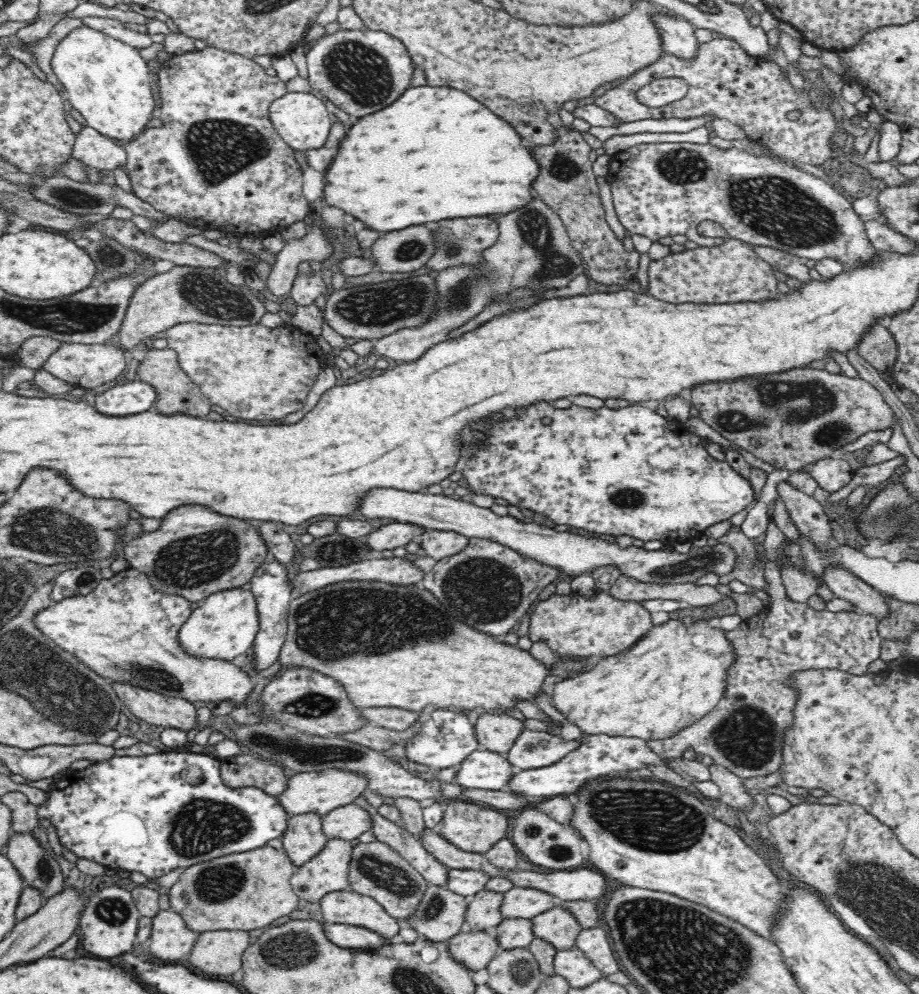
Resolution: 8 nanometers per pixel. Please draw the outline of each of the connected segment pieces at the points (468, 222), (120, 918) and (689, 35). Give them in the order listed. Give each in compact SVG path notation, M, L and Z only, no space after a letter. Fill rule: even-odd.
M488 216L478 218L464 218L464 220L444 220L438 222L435 229L435 241L437 242L436 254L425 264L432 268L432 273L444 268L458 266L458 264L476 264L482 260L482 251L490 248L498 240L498 223Z
M116 885L105 887L97 895L89 898L87 907L81 914L78 926L81 932L80 946L102 958L112 958L131 951L140 917L130 887Z
M664 7L660 11L649 13L653 24L660 34L662 51L671 53L682 59L690 59L696 55L699 48L695 38L695 28L684 18L668 12Z

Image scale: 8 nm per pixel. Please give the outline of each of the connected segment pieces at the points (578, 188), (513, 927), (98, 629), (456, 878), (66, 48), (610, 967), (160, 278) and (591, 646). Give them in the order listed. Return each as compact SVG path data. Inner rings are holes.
M561 127L556 132L556 144L538 146L532 155L540 165L540 176L532 184L538 198L544 201L562 219L572 246L579 252L586 264L590 278L603 285L626 284L635 279L638 272L640 253L622 245L604 217L604 207L592 171L591 148L576 129Z
M506 918L495 929L494 934L504 949L524 948L537 936L530 918Z
M129 568L125 569L122 572L114 575L110 579L102 579L98 586L87 595L84 596L73 596L69 599L64 599L60 604L54 604L52 608L46 608L46 610L41 610L36 613L36 627L40 629L42 634L44 634L48 639L51 639L54 644L59 646L61 649L64 648L66 652L72 653L72 656L80 659L80 662L83 662L88 668L91 668L96 674L103 676L108 681L110 680L119 680L120 682L128 682L130 684L137 684L140 688L145 688L146 690L152 690L154 692L159 692L166 696L172 696L176 698L183 698L188 700L191 703L200 700L200 702L205 702L205 705L208 702L214 702L219 705L221 702L229 702L234 706L234 710L241 706L247 706L247 700L254 690L254 679L241 668L238 668L233 661L230 660L221 660L221 659L212 659L204 658L203 656L196 656L195 654L189 654L186 652L180 645L180 630L182 630L183 624L190 618L192 614L192 608L190 607L191 602L182 596L170 595L162 591L156 590L152 585L151 581L148 580L148 577L142 575L138 570Z
M450 868L444 886L456 894L472 898L485 888L490 876L485 870L477 868Z
M76 28L56 46L51 67L58 81L64 85L65 98L71 102L72 108L86 119L88 127L94 128L108 139L114 142L122 141L128 146L134 139L139 138L139 134L142 134L148 125L153 124L150 118L155 116L157 107L154 105L148 64L136 48L102 32L90 28Z
M603 927L582 929L576 937L575 946L600 969L604 977L620 972L620 966L610 947L608 932Z
M175 265L164 273L145 280L134 292L115 340L124 351L134 348L144 338L166 331L175 324L196 322L222 326L248 326L258 324L266 314L265 302L249 288L239 288L226 281L210 268Z
M604 591L594 598L554 594L535 606L530 617L530 639L546 640L551 650L561 656L611 657L630 648L653 628L650 614L640 603L618 600Z

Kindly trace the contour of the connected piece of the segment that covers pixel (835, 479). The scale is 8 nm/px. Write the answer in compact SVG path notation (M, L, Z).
M841 455L816 460L808 472L821 488L830 493L846 486L853 477L854 470Z

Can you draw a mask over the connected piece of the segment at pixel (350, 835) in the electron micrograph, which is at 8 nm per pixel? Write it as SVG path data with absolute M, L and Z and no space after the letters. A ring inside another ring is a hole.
M355 802L339 806L322 817L322 830L329 839L346 841L359 838L364 832L372 830L373 818L368 808L362 808Z

